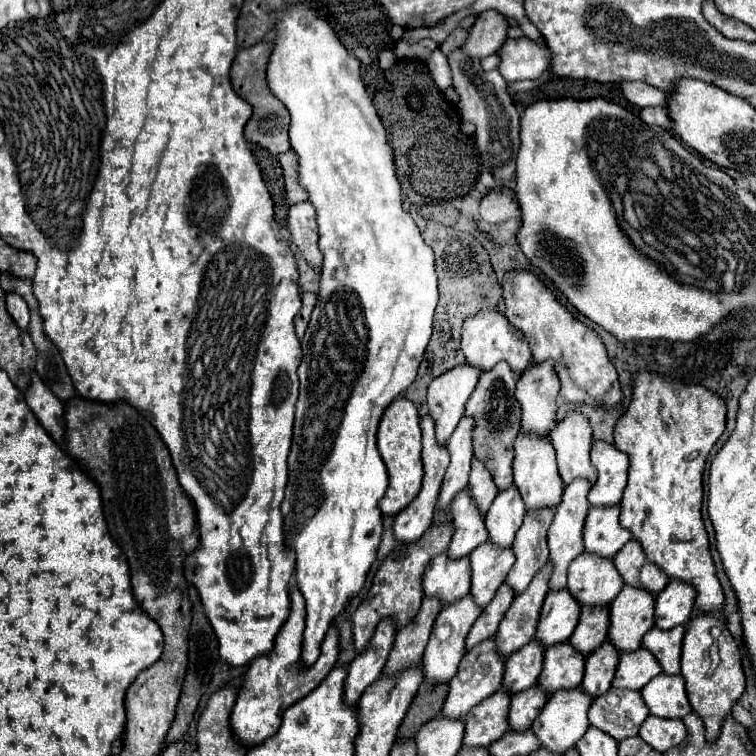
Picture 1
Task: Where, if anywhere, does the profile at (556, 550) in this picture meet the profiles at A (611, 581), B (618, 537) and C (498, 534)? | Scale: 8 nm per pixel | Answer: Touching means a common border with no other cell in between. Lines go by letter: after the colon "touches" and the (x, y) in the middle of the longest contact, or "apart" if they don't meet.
A: touches (568, 567)
B: touches (583, 528)
C: apart

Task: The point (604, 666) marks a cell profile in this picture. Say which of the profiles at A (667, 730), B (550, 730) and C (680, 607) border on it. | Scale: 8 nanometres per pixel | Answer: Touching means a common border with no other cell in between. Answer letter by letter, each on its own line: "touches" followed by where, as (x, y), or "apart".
A: apart
B: touches (586, 692)
C: apart

